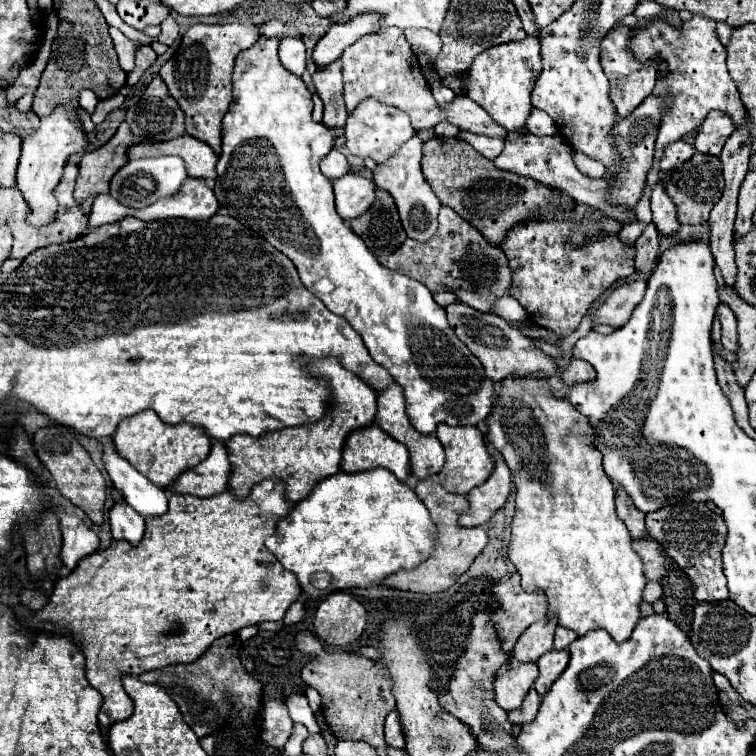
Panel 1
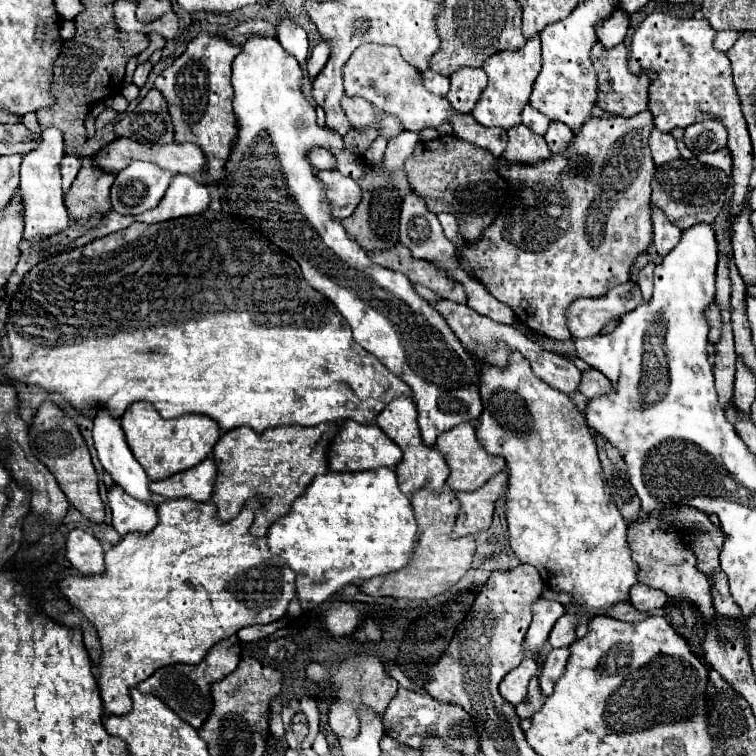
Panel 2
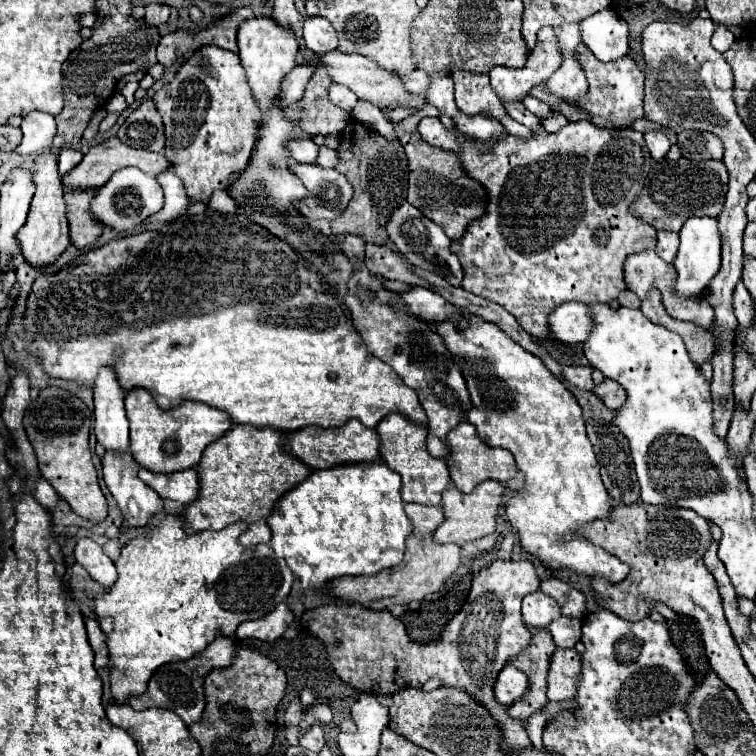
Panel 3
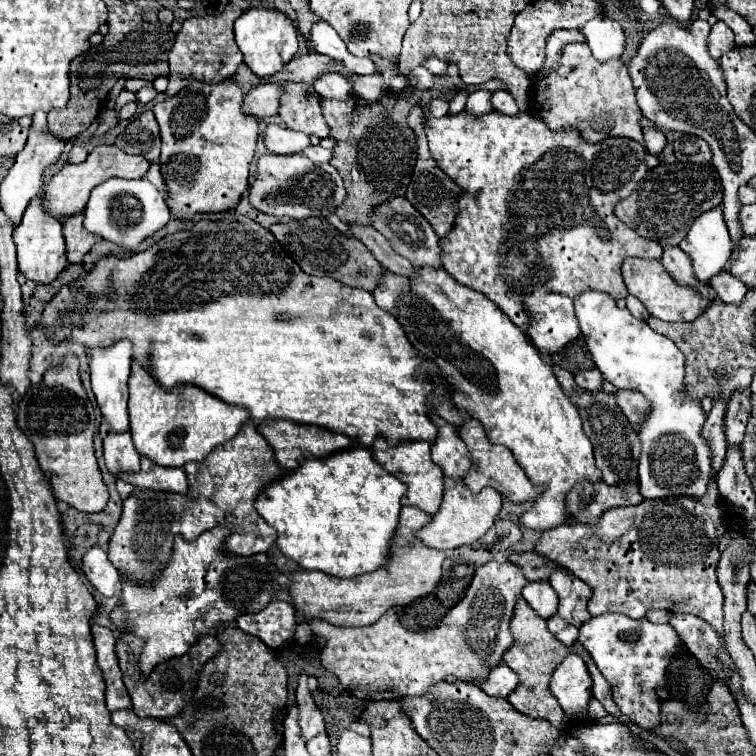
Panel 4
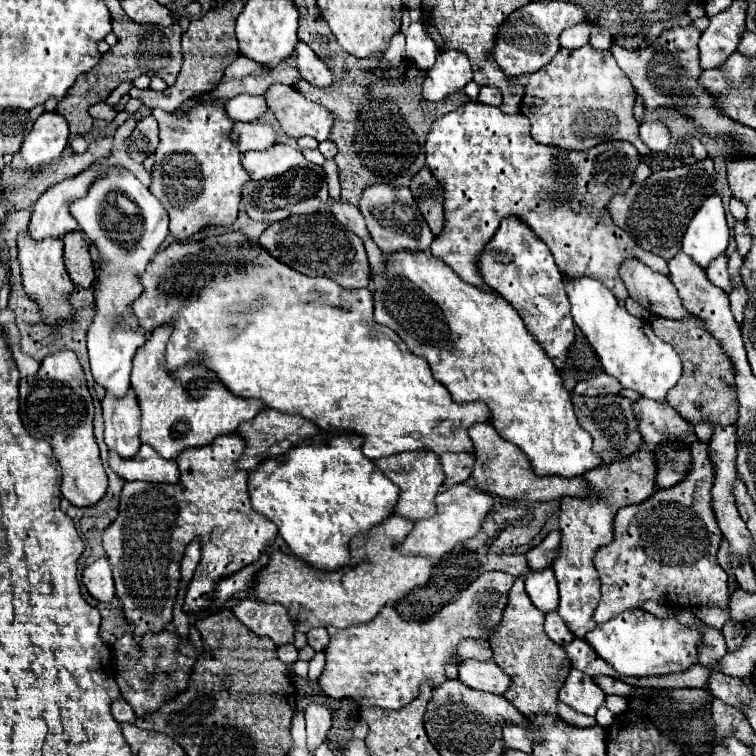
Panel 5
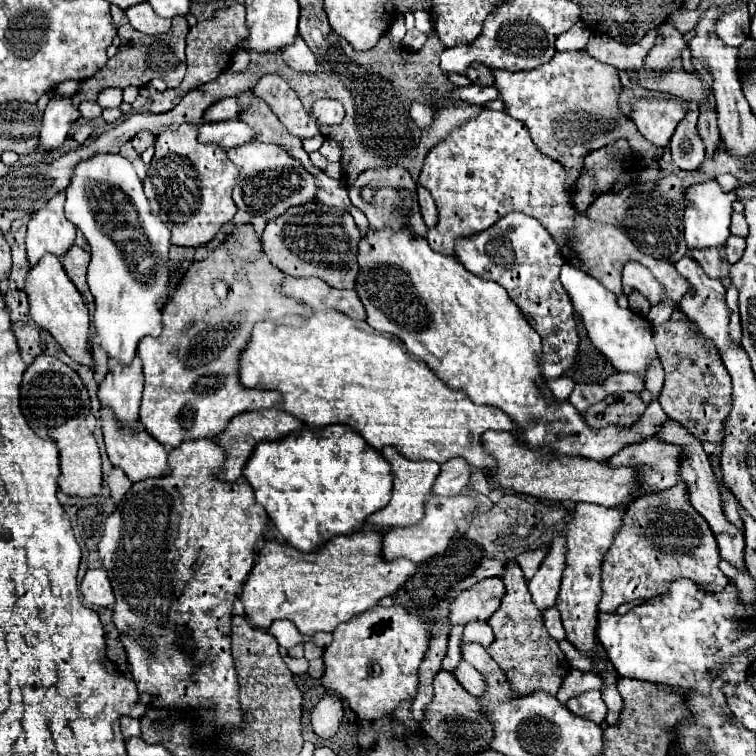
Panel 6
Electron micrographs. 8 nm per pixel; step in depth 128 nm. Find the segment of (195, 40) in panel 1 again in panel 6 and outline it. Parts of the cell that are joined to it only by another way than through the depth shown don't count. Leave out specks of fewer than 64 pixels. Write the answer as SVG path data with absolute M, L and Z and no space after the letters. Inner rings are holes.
M182 124L178 130L166 130L156 138L156 152L148 166L144 192L150 200L152 212L168 224L172 244L202 246L208 244L222 224L236 214L232 190L238 182L238 170L228 158L226 150L216 144L198 142L200 124Z

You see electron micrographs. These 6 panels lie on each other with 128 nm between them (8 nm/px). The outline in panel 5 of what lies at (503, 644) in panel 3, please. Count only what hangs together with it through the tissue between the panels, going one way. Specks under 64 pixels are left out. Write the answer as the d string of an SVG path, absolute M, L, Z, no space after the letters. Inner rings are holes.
M500 570L482 572L466 590L462 590L458 600L446 604L434 618L430 618L428 622L422 622L422 624L420 622L406 622L398 616L398 612L392 606L386 606L368 624L360 624L356 628L344 628L344 630L328 626L326 630L330 634L330 646L324 650L326 652L326 666L324 666L324 672L318 680L322 690L332 698L354 698L360 706L374 706L376 704L376 706L388 708L388 710L402 708L404 704L418 698L422 682L428 680L436 688L438 684L442 684L446 680L444 670L446 670L448 660L456 660L456 664L462 662L462 656L458 654L458 642L462 642L466 638L476 638L476 640L484 640L484 642L490 640L492 632L502 622L504 606L508 602L508 592L510 592L514 580L516 578L510 576L508 572L500 572Z

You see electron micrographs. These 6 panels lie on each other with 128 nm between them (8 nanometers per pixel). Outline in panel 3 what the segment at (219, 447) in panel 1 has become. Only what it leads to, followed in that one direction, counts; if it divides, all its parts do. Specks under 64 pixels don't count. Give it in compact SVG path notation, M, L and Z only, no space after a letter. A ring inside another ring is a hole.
M140 468L138 478L152 488L160 498L168 498L180 504L192 504L198 498L200 492L200 482L198 474L194 468L182 470L182 472L172 472L172 474L154 474L144 468Z

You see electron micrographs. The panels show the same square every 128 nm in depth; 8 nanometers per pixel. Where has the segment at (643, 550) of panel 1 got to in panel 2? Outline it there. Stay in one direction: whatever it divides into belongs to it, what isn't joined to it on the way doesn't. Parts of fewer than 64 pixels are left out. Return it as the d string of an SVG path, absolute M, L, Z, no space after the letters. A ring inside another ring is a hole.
M648 516L648 518L628 526L628 546L632 548L634 562L640 566L638 580L642 584L652 586L652 588L660 588L668 596L686 598L686 600L694 602L700 608L700 612L704 614L704 618L712 620L716 610L712 606L708 578L702 572L696 570L696 566L694 566L696 558L694 558L692 552L688 552L680 544L680 538L676 536L676 530L672 530L672 528L660 530L658 528L658 518L656 516Z

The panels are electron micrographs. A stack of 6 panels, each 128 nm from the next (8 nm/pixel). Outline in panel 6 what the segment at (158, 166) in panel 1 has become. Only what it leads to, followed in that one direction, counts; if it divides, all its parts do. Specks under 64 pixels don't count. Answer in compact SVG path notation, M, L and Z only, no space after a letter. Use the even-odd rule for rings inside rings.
M100 154L100 156L92 156L92 160L86 160L86 162L80 162L76 166L76 172L74 172L74 178L70 182L70 186L66 188L66 206L64 206L64 212L66 212L66 218L70 222L74 222L76 228L82 230L82 234L86 236L88 244L90 244L90 254L92 254L92 260L90 260L90 268L88 268L88 286L90 286L90 292L94 296L94 304L96 304L96 312L94 312L94 328L96 328L96 338L98 338L98 344L100 348L108 354L110 360L116 360L120 362L122 366L128 366L134 356L136 356L136 346L138 342L144 338L144 336L160 336L162 332L162 314L160 314L160 298L168 294L168 248L170 248L170 230L168 226L152 214L150 210L150 202L144 194L144 188L142 188L142 182L134 170L134 166L122 158L120 154Z

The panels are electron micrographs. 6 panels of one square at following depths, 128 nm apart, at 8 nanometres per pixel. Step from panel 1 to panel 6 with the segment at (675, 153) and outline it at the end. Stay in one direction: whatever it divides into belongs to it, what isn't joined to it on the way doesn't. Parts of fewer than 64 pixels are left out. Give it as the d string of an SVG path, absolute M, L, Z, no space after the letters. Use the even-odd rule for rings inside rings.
M634 100L630 118L648 142L664 148L684 114L682 106L674 100Z

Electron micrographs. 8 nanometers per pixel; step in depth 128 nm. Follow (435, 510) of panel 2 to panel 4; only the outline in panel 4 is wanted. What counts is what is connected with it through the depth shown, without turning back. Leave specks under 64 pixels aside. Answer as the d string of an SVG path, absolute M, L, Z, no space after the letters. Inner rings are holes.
M404 506L400 512L400 528L396 530L396 540L392 542L392 560L384 566L378 568L376 572L368 572L368 576L354 576L352 580L336 580L332 576L324 576L322 572L296 572L290 576L292 586L290 586L290 596L294 600L296 610L300 610L304 614L306 620L310 618L322 618L334 626L368 626L372 622L376 622L386 610L394 608L394 606L406 606L410 602L414 602L416 598L428 596L440 582L442 578L442 564L446 560L446 552L442 550L434 550L428 548L426 544L422 544L422 540L416 540L416 532L426 526L432 520L432 514L414 508L414 506Z

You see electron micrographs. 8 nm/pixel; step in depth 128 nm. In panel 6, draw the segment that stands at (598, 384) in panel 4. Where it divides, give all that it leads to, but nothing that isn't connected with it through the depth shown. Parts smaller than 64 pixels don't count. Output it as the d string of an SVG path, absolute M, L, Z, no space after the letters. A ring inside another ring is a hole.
M612 374L604 380L602 384L604 394L616 394L616 392L640 392L644 390L644 380L640 380L638 376L632 374ZM576 384L574 392L570 394L570 402L578 412L584 412L590 404L600 400L600 386L598 384Z

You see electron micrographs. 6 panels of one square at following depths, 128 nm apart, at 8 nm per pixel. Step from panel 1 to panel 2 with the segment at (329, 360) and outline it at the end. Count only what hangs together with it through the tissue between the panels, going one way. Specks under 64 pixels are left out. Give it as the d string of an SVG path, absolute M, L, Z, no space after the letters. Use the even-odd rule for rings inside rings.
M336 422L318 424L314 428L270 428L264 434L256 434L246 426L224 432L212 454L220 470L212 496L212 502L218 506L218 516L228 522L236 518L248 498L260 496L264 504L260 512L256 512L252 532L256 536L266 536L270 524L290 512L294 500L306 492L312 478L330 472L328 448L336 432Z

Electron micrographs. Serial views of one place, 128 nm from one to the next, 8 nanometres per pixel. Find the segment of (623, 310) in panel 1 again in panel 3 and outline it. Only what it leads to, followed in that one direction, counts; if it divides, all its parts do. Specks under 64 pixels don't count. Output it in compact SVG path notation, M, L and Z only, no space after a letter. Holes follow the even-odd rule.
M624 290L618 296L618 304L626 306L626 308L638 308L640 306L640 298L632 290ZM566 302L560 304L552 314L550 314L550 328L554 338L568 342L568 344L578 344L586 342L592 330L592 314L590 306L582 302Z

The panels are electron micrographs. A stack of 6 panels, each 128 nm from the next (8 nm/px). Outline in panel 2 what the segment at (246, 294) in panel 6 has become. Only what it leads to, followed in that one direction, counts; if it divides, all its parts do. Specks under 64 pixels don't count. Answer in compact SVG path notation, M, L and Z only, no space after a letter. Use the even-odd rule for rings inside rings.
M148 402L132 404L132 408L128 408L128 412L124 412L124 416L120 418L120 424L134 458L146 470L150 480L164 480L172 474L200 464L212 454L214 444L220 438L220 428L214 420L204 416L182 416L164 420Z

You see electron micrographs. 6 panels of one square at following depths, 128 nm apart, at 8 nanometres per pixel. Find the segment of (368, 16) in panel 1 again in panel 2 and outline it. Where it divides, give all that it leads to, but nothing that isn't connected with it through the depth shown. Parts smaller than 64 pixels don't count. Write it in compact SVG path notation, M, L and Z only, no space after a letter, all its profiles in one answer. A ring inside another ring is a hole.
M320 40L312 48L312 54L310 54L310 60L308 60L308 74L310 74L310 78L314 78L326 66L326 62L330 58L330 48L332 46L328 44L328 40Z

